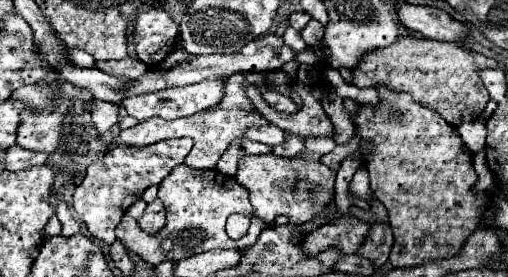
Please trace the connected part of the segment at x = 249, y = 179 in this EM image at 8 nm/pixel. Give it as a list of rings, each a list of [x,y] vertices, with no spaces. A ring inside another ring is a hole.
[[[305,140],[307,156],[299,156],[299,160],[283,160],[275,154],[265,156],[245,156],[239,162],[239,170],[235,180],[243,184],[251,192],[251,204],[259,218],[263,218],[269,226],[275,226],[275,218],[281,214],[289,216],[293,224],[311,222],[315,212],[321,212],[323,204],[333,198],[335,172],[319,162],[319,158],[331,152],[337,144],[333,140]]]

